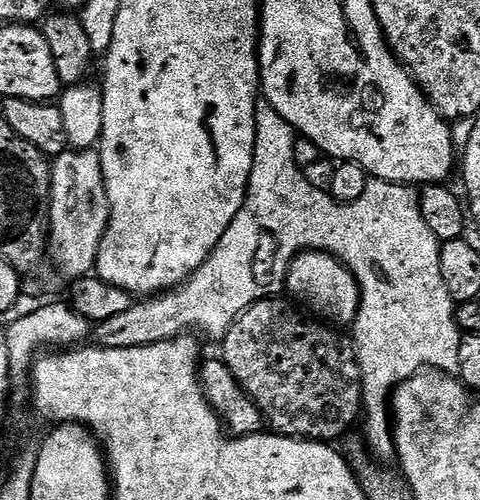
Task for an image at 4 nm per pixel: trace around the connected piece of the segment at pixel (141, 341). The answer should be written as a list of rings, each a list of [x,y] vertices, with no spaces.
[[[259,101],[256,108],[256,144],[250,182],[246,185],[246,199],[232,224],[228,224],[228,232],[220,236],[220,244],[216,244],[208,260],[204,260],[200,269],[181,286],[149,300],[135,301],[128,312],[97,323],[92,330],[92,342],[104,348],[140,348],[167,342],[169,338],[180,338],[191,332],[221,340],[231,324],[249,306],[261,298],[273,298],[283,293],[290,266],[299,254],[307,250],[324,250],[345,264],[362,289],[358,315],[352,327],[352,341],[354,353],[358,355],[358,365],[362,368],[364,422],[366,418],[364,441],[375,455],[393,455],[394,437],[388,403],[394,388],[401,382],[407,382],[413,374],[421,374],[424,368],[454,372],[460,364],[463,333],[458,328],[454,298],[448,288],[444,288],[444,276],[440,276],[442,248],[432,228],[424,224],[419,191],[413,185],[371,178],[360,200],[338,202],[329,192],[308,184],[303,167],[298,167],[294,159],[294,138],[296,131],[290,127],[288,120],[284,120],[284,116],[280,116],[270,102]]]

